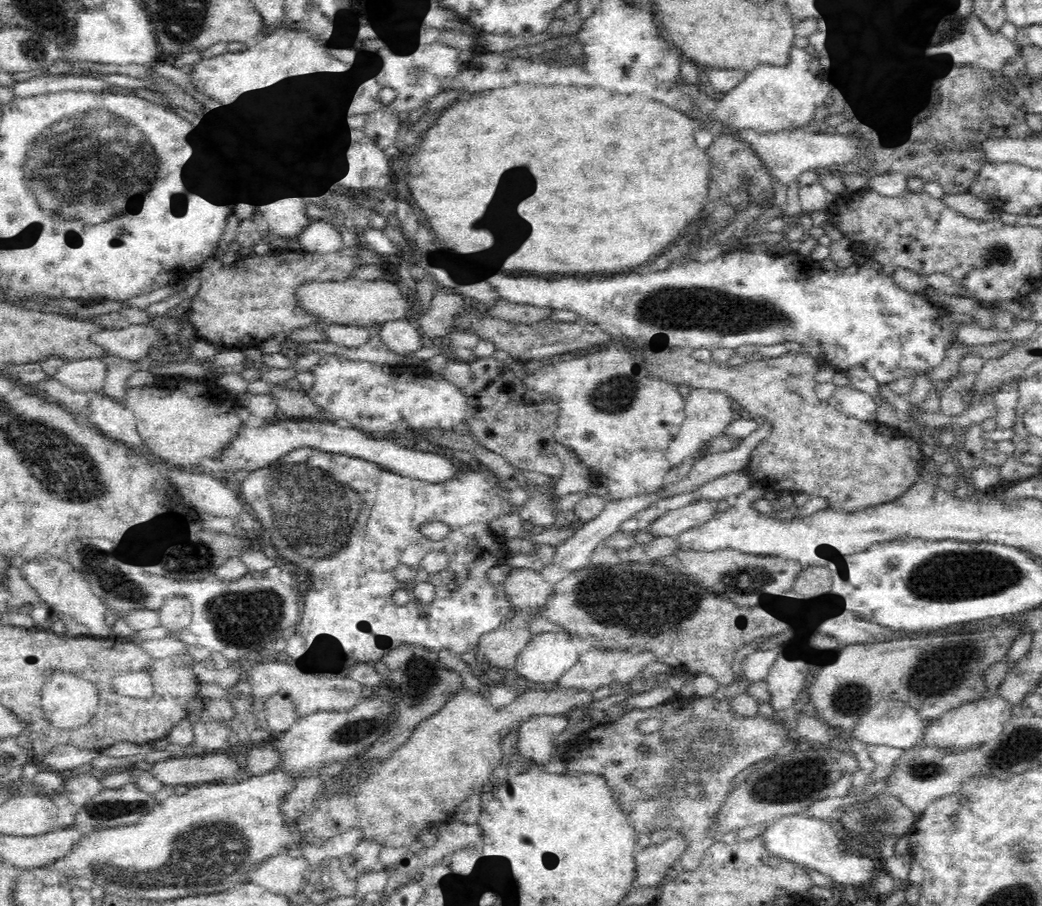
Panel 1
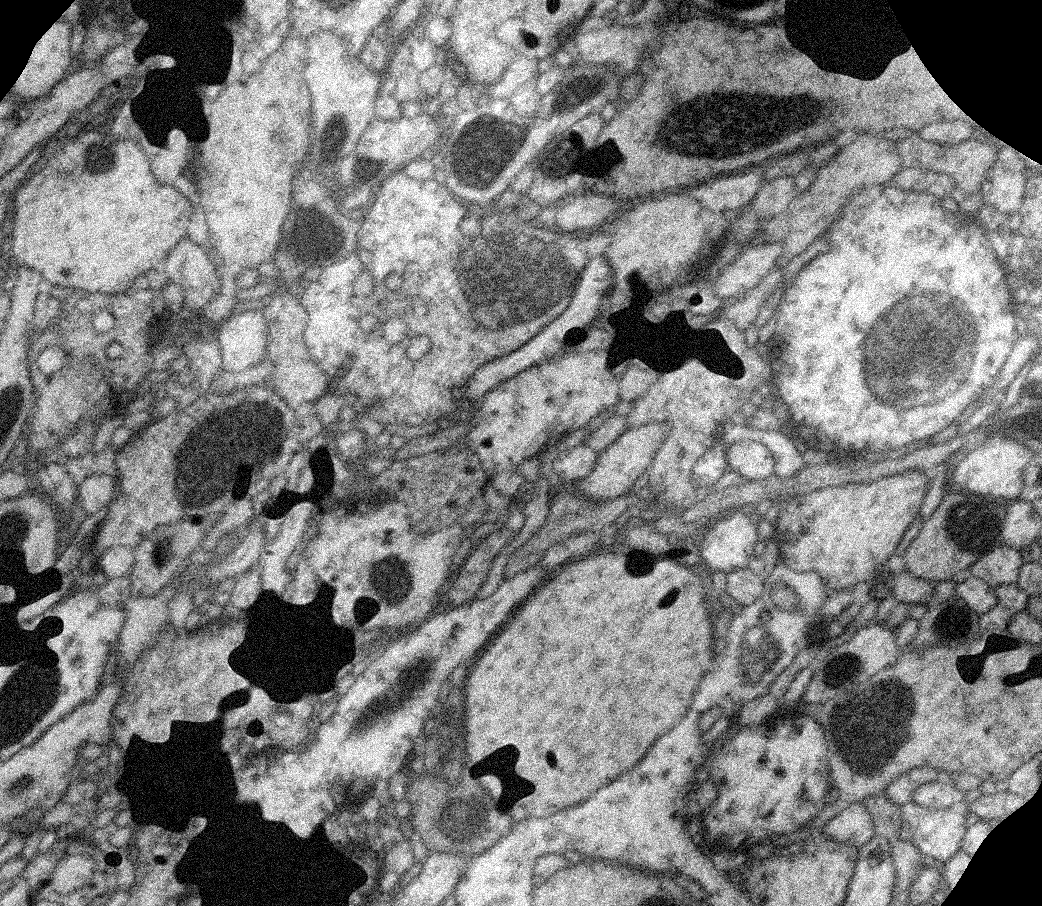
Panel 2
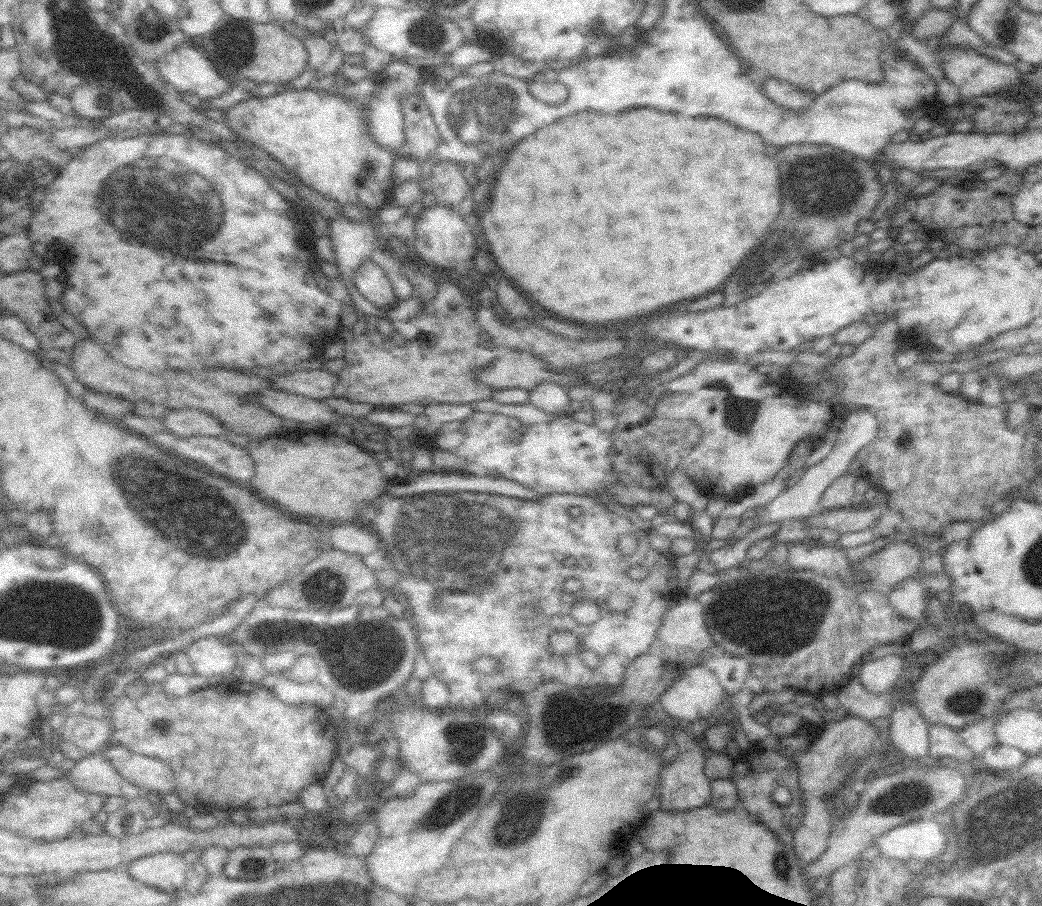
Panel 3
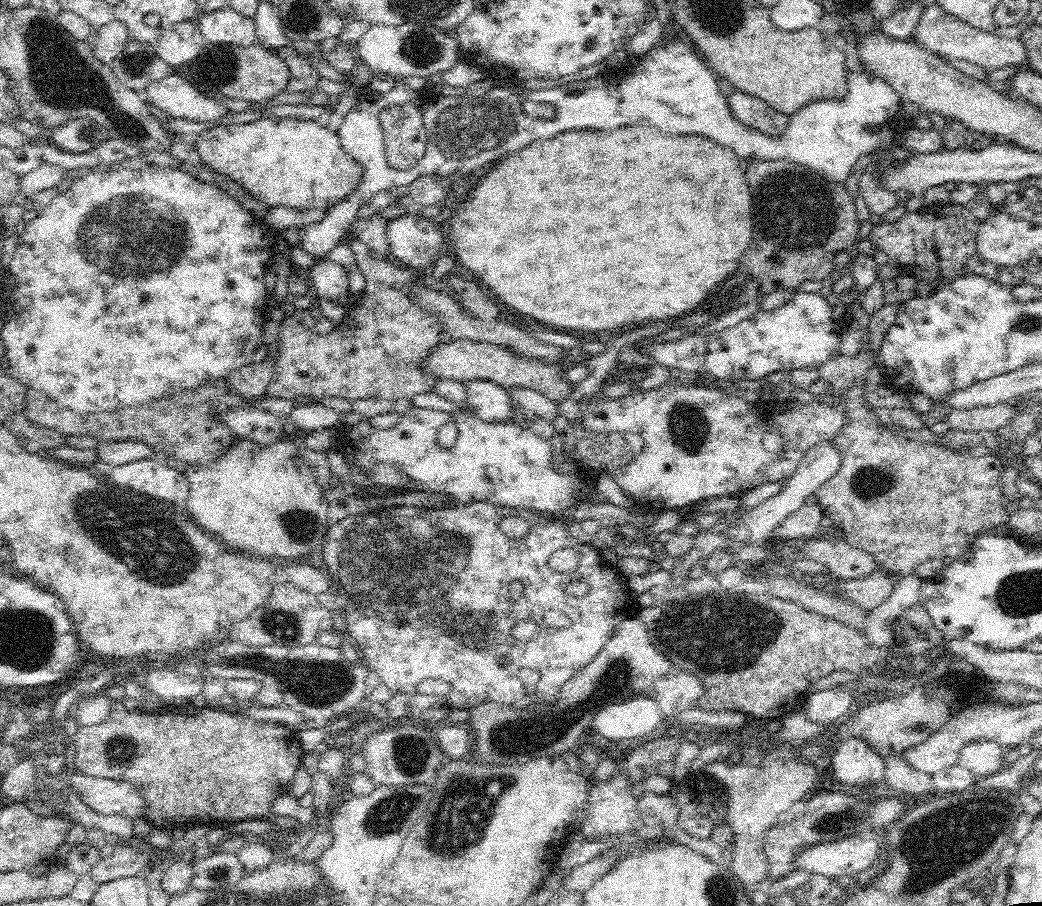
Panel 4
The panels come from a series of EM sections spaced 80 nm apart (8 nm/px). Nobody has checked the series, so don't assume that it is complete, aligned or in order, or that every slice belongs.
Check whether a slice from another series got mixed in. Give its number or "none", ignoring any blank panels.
none

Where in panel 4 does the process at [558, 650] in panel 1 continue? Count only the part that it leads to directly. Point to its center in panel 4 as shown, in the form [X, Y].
[636, 717]

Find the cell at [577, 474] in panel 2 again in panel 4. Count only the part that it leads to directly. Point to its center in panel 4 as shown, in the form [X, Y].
[489, 402]

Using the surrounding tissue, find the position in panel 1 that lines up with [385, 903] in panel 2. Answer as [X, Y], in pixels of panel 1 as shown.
[857, 174]

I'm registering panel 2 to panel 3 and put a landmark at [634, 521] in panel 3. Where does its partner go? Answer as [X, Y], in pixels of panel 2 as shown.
[397, 427]

